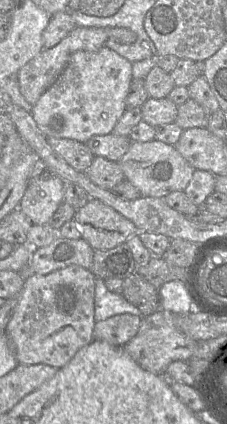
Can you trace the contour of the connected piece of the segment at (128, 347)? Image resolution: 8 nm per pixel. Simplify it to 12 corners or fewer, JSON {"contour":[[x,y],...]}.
{"contour":[[163,309],[142,317],[124,351],[145,371],[164,375],[198,342]]}

